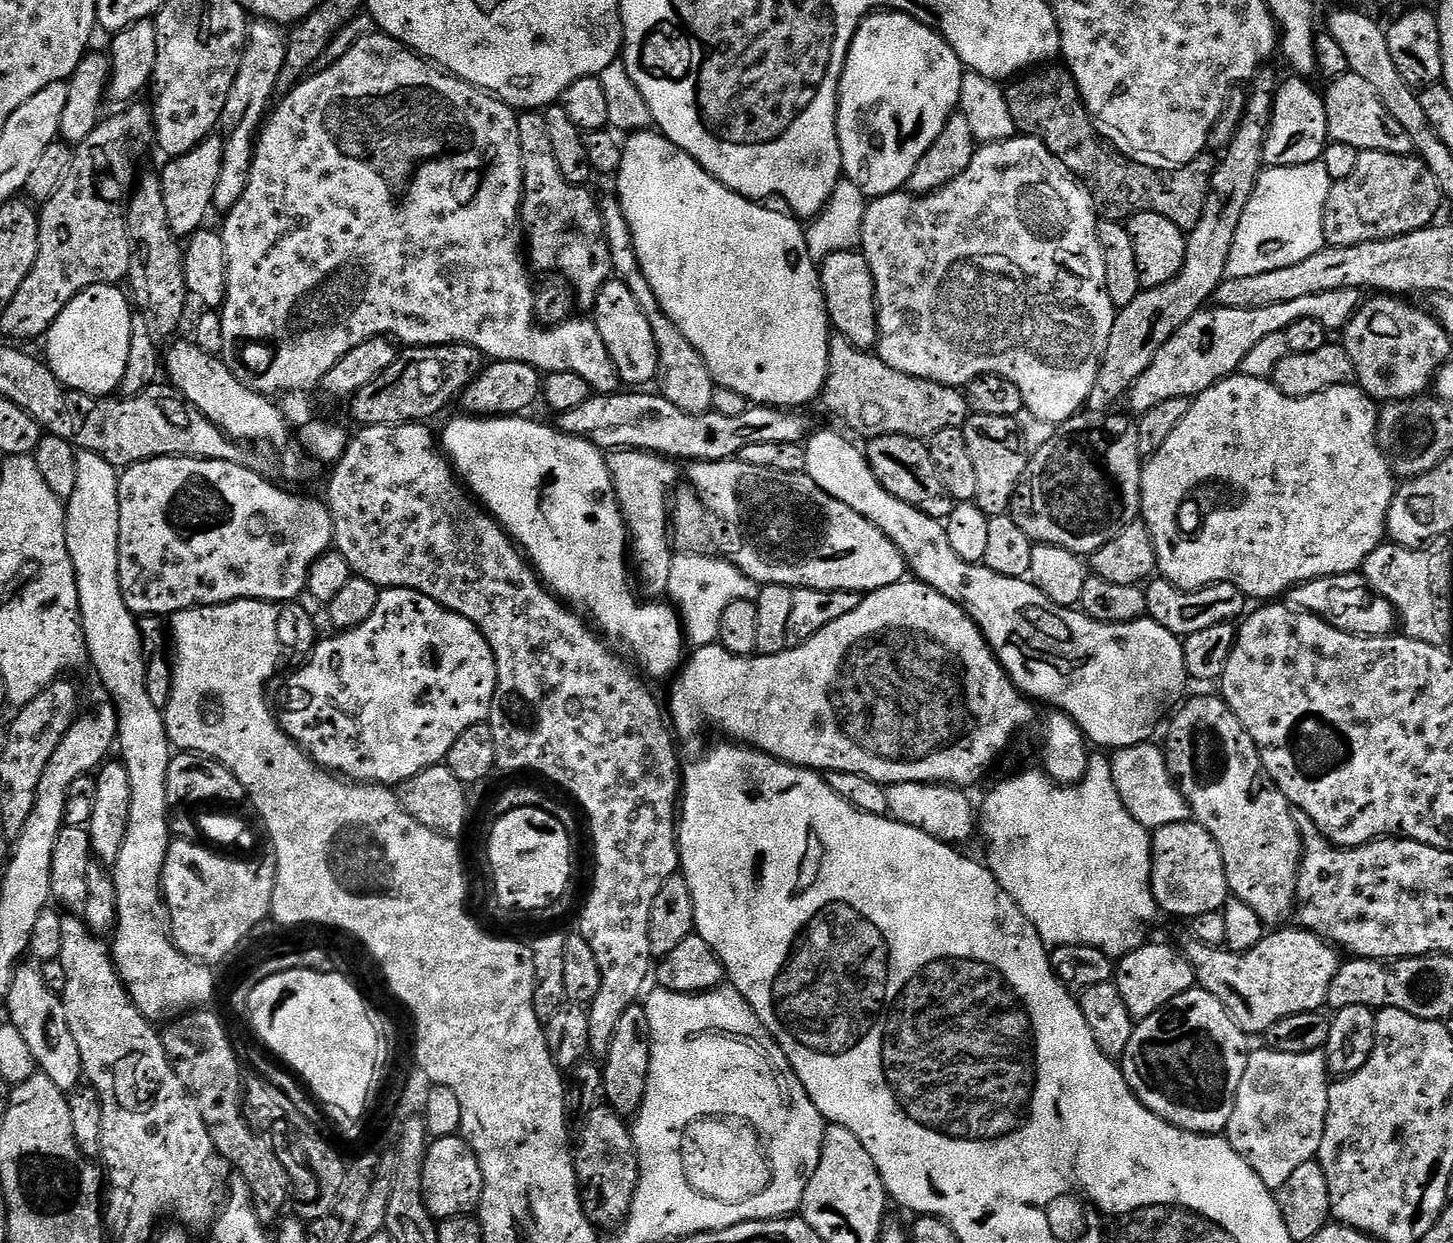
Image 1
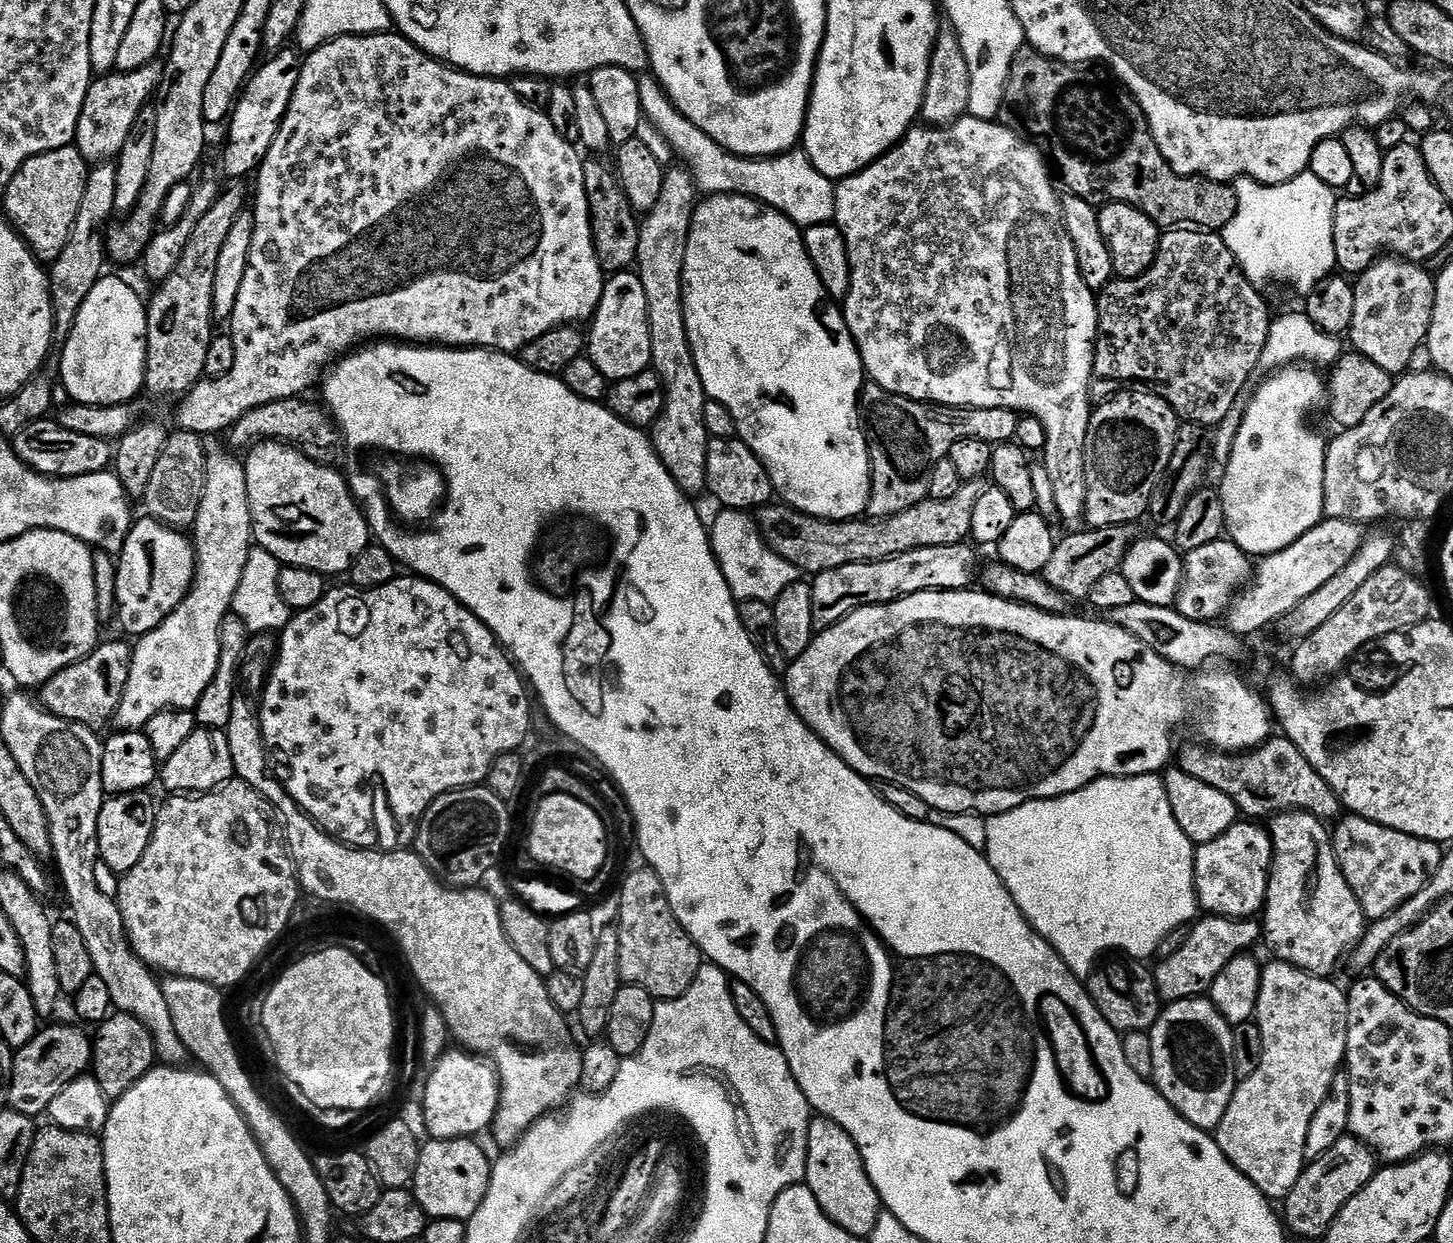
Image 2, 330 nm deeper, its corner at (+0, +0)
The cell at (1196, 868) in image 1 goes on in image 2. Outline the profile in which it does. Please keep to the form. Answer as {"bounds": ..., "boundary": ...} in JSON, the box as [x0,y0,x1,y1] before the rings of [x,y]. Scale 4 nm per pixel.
{"bounds":[1196,822,1272,920],"boundary":[[[1238,822],[1230,826],[1226,834],[1218,834],[1214,842],[1196,848],[1196,903],[1207,915],[1246,920],[1263,909],[1268,879],[1272,876],[1272,833],[1267,827],[1259,828],[1256,824],[1259,823]]]}

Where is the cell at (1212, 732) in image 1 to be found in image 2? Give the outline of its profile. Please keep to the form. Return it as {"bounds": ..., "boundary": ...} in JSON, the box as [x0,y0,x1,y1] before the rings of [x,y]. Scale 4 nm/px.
{"bounds":[1262,812,1366,978],"boundary":[[[1281,812],[1279,816],[1273,816],[1270,820],[1270,831],[1272,833],[1272,876],[1268,879],[1268,893],[1264,899],[1264,907],[1262,909],[1262,940],[1266,945],[1272,947],[1272,952],[1277,961],[1285,964],[1293,964],[1296,968],[1301,968],[1303,972],[1309,972],[1315,976],[1323,976],[1325,978],[1333,975],[1332,971],[1340,964],[1340,959],[1347,957],[1355,948],[1356,943],[1364,937],[1366,927],[1366,917],[1362,906],[1358,902],[1358,898],[1354,898],[1354,890],[1350,890],[1350,886],[1346,882],[1346,878],[1341,874],[1340,867],[1336,861],[1336,849],[1332,843],[1332,837],[1329,829],[1326,827],[1325,821],[1314,818],[1305,812]]]}

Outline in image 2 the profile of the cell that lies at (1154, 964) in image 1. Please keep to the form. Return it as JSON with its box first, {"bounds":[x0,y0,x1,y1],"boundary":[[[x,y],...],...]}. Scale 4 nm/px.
{"bounds":[1154,915,1262,1001],"boundary":[[[1205,915],[1203,919],[1201,924],[1191,925],[1186,942],[1178,954],[1170,954],[1170,958],[1157,963],[1154,979],[1161,1001],[1194,999],[1211,993],[1214,978],[1226,970],[1230,961],[1236,956],[1245,955],[1256,943],[1261,943],[1262,928],[1255,919],[1228,920],[1224,916],[1210,915]]]}

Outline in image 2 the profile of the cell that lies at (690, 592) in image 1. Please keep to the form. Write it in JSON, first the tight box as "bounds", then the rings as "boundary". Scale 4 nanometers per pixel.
{"bounds":[710,508,798,602],"boundary":[[[724,508],[710,520],[710,539],[712,552],[716,555],[718,566],[730,586],[737,601],[767,600],[774,602],[786,586],[797,583],[798,569],[786,558],[782,558],[769,546],[760,531],[760,525],[751,520],[748,512],[737,512],[734,508]]]}

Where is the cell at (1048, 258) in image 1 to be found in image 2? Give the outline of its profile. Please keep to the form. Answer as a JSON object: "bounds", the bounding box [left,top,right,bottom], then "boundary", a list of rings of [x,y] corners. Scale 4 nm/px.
{"bounds":[834,115,1100,524],"boundary":[[[964,115],[948,127],[914,126],[906,136],[900,139],[900,143],[888,151],[885,156],[878,157],[874,163],[863,168],[861,172],[856,172],[853,176],[846,176],[836,184],[836,218],[834,223],[836,227],[842,230],[842,238],[846,238],[846,250],[850,254],[850,270],[852,271],[850,290],[842,301],[844,321],[860,351],[867,379],[873,384],[882,386],[887,392],[893,392],[911,400],[923,400],[925,404],[945,404],[947,408],[1010,408],[1017,414],[1027,414],[1029,417],[1037,419],[1045,427],[1046,444],[1042,451],[1042,463],[1050,474],[1050,482],[1054,489],[1054,503],[1058,506],[1060,520],[1063,523],[1072,524],[1075,520],[1083,521],[1084,511],[1086,510],[1084,451],[1086,450],[1086,434],[1094,411],[1092,380],[1094,381],[1096,341],[1100,336],[1100,319],[1096,309],[1097,293],[1092,292],[1090,286],[1086,286],[1086,282],[1082,282],[1082,274],[1078,270],[1078,254],[1074,254],[1074,242],[1070,242],[1070,234],[1064,225],[1064,215],[1060,205],[1062,196],[1061,193],[1056,193],[1056,188],[1052,185],[1053,173],[1050,168],[1050,173],[1048,173],[1047,167],[1049,168],[1049,165],[1046,163],[1045,153],[1041,152],[1035,144],[1025,139],[1019,131],[1007,128],[996,120],[983,120],[982,118]]]}

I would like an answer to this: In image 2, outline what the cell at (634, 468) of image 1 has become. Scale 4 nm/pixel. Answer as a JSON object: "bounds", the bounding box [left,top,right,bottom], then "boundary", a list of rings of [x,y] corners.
{"bounds":[635,167,709,492],"boundary":[[[669,167],[664,173],[662,195],[654,210],[640,220],[640,237],[635,271],[646,290],[646,306],[650,322],[651,367],[664,383],[664,409],[650,429],[652,449],[670,470],[674,482],[684,492],[704,492],[706,478],[706,450],[709,434],[704,421],[704,407],[709,400],[704,393],[702,378],[694,366],[694,354],[690,350],[690,338],[686,330],[684,313],[684,263],[686,242],[690,238],[692,219],[698,203],[696,179],[687,167]]]}

